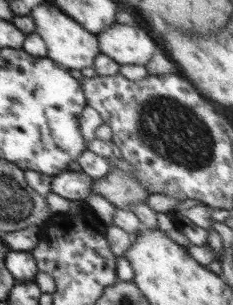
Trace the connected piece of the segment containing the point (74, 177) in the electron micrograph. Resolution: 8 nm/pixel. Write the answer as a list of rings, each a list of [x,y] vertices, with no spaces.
[[[67,170],[53,176],[51,189],[65,199],[84,200],[93,194],[93,179],[85,172]]]

